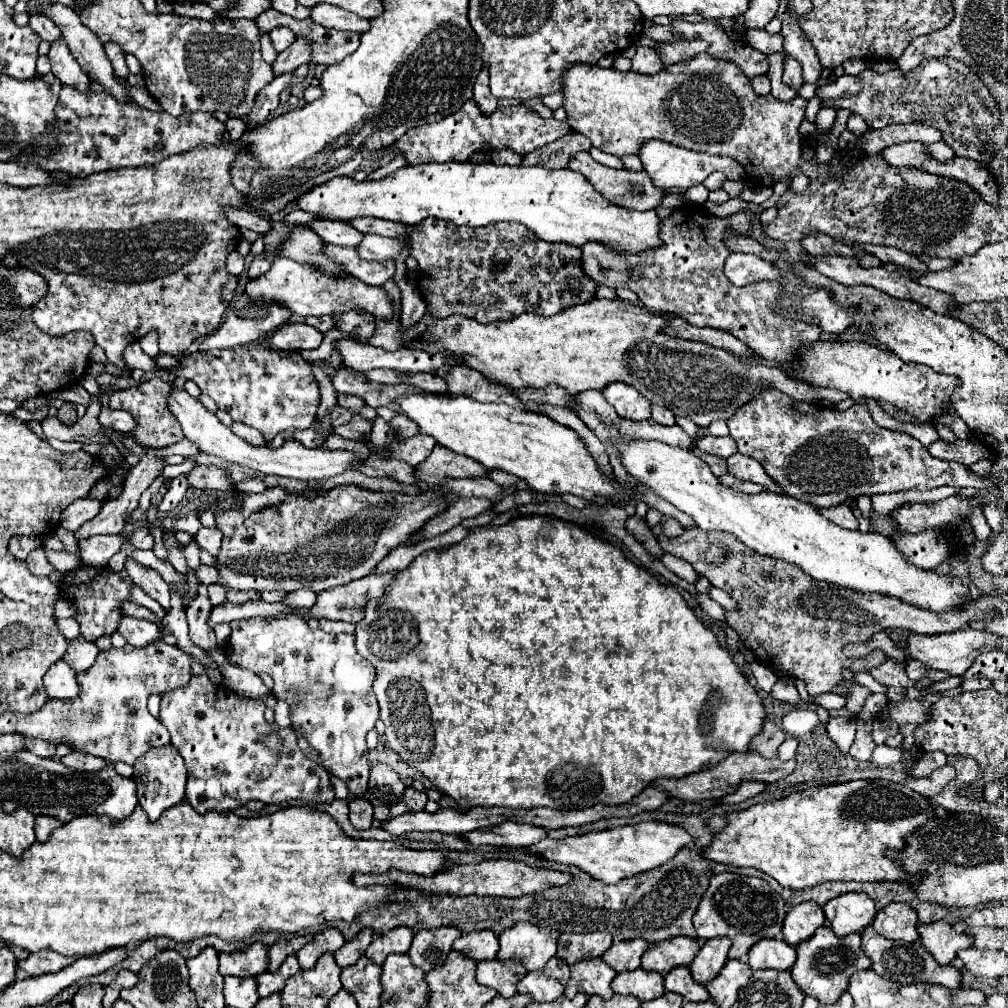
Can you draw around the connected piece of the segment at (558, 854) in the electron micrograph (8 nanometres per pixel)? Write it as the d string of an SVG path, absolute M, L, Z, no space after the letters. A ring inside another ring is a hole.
M640 822L640 824L618 826L602 832L590 832L584 836L558 840L556 850L544 850L540 852L540 856L568 866L578 866L580 870L588 872L592 878L598 878L606 884L616 884L622 878L630 878L670 862L678 850L694 842L696 840L680 826L666 824L666 822Z

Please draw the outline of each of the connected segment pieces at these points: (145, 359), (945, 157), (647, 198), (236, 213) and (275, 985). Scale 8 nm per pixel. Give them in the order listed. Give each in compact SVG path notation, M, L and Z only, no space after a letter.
M134 342L132 346L128 346L128 350L124 350L124 362L130 366L130 368L140 368L144 372L150 372L150 370L158 370L156 364L150 360L150 356L146 356L140 348L138 342Z
M936 142L936 144L928 144L928 150L932 150L932 156L940 162L950 162L956 154L950 146L946 146L944 142Z
M578 152L578 154L574 154L568 160L568 170L584 174L586 180L606 200L610 200L616 206L628 206L630 210L652 210L652 208L656 208L660 204L660 200L664 196L664 192L660 188L652 186L650 178L648 178L648 174L644 174L644 170L632 172L632 170L626 170L626 168L610 168L610 166L604 166L604 164L598 164L596 160L592 160L590 152Z
M226 206L226 208L224 208L224 214L226 214L226 218L228 218L234 226L238 226L238 228L250 228L250 230L254 230L254 232L268 232L268 230L270 230L270 222L262 220L262 218L256 216L254 212Z
M288 958L288 962L284 962L284 966L280 966L280 970L276 972L264 972L256 978L258 982L258 994L260 998L268 998L270 994L278 994L284 990L284 984L290 976L294 976L300 970L296 958Z

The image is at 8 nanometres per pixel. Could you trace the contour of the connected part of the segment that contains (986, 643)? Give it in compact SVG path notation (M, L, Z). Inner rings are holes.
M966 628L966 630L958 630L958 632L950 632L950 634L934 634L934 636L926 636L926 634L914 634L910 632L906 638L906 654L924 662L928 668L936 668L936 670L946 670L952 676L962 676L972 662L976 660L978 654L988 652L988 650L1000 650L1000 644L1004 640L998 636L992 636L984 630L974 630L974 628Z

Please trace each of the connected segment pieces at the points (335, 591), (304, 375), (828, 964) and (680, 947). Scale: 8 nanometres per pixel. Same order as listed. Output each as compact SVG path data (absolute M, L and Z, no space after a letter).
M394 572L388 574L370 574L368 578L360 578L356 582L348 582L346 586L336 586L332 590L324 590L316 594L316 602L306 614L294 612L304 620L328 618L328 620L344 620L358 624L364 618L364 606L372 598L380 598L384 588L392 582Z
M258 344L234 346L180 356L178 366L166 368L166 372L196 382L202 394L210 396L220 410L228 412L236 422L260 430L266 442L272 442L284 430L306 430L316 420L318 384L312 380L312 366L297 353L268 350Z
M826 926L818 928L808 940L800 942L796 946L796 952L798 958L792 966L794 982L800 986L804 994L810 994L824 1004L836 1002L836 998L848 988L850 976L854 972L870 968L870 958L860 950L860 934L850 934L840 938Z
M676 936L672 940L658 942L656 946L648 948L642 956L642 968L644 970L656 970L662 976L668 974L668 970L676 966L690 966L696 958L700 946L694 938L688 936Z

